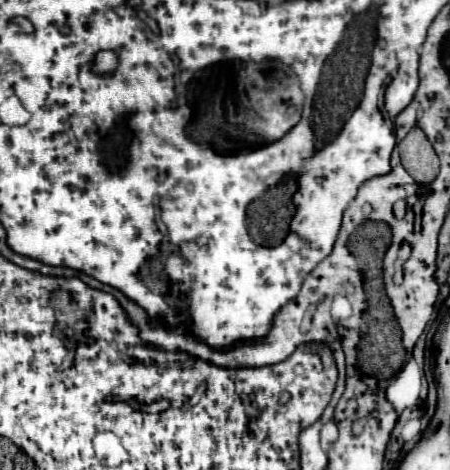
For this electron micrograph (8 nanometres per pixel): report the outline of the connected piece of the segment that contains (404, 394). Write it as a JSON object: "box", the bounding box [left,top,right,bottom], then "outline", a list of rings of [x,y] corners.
{"box":[386,358,422,413],"outline":[[[411,358],[404,363],[404,367],[398,371],[398,375],[388,385],[386,399],[396,407],[398,413],[402,413],[406,407],[416,405],[420,385],[422,385],[422,373],[416,361]]]}

